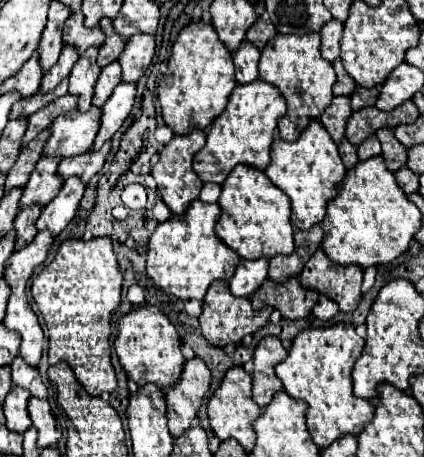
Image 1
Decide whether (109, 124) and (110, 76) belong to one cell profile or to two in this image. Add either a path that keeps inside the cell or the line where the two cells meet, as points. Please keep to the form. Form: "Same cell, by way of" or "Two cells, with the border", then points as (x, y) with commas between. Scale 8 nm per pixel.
Two cells, with the border (100, 108), (106, 103), (106, 100), (110, 98), (110, 96), (113, 94), (114, 88), (116, 88), (116, 86), (121, 81)

